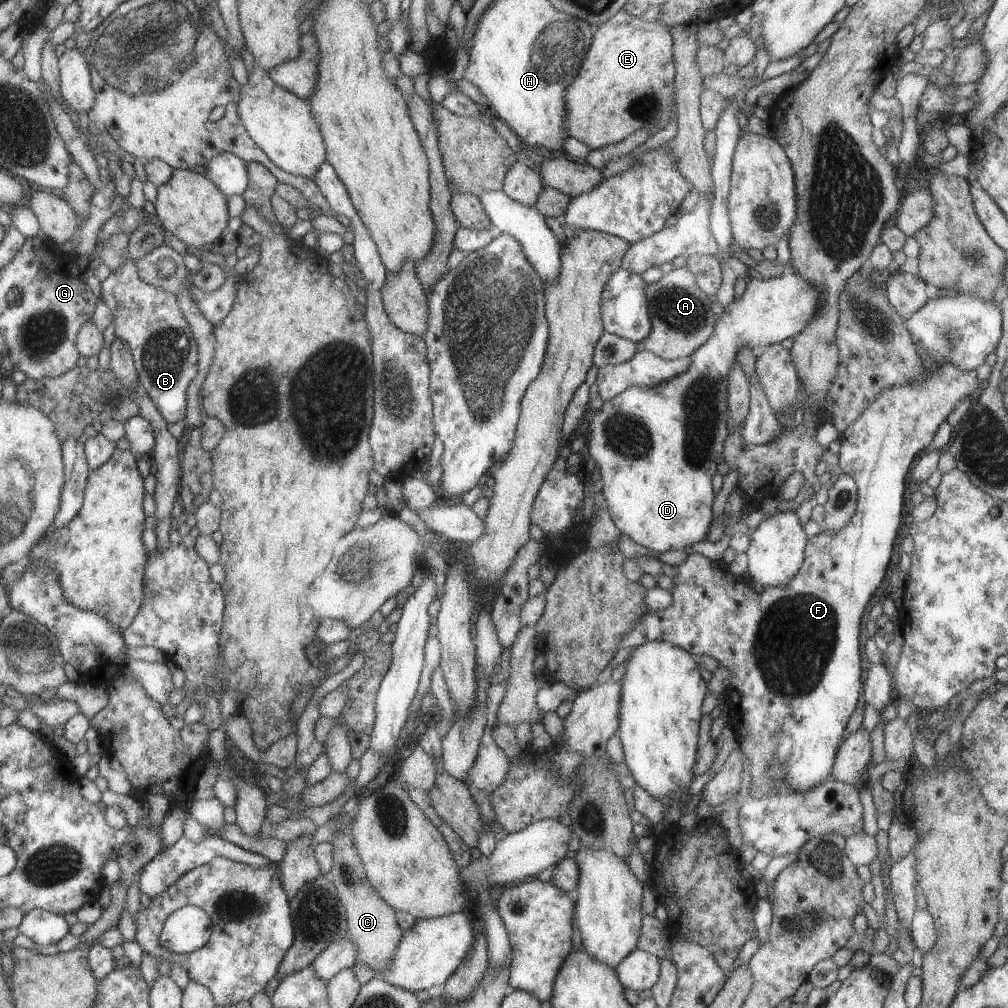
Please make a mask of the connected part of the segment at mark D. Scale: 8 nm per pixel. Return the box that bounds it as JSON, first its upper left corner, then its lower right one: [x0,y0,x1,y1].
[584,271,821,553]

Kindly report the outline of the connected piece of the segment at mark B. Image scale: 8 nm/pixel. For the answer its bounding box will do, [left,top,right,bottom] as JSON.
[100,256,198,424]

